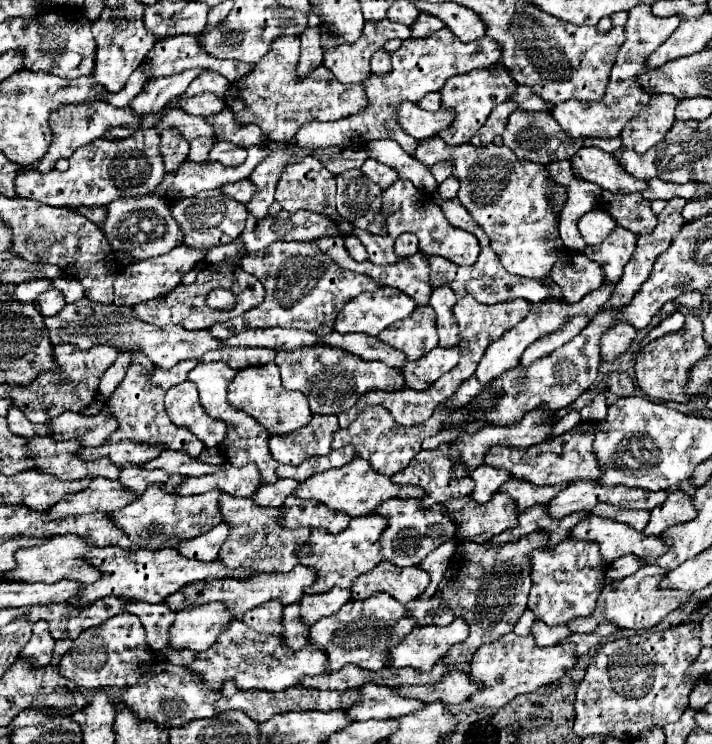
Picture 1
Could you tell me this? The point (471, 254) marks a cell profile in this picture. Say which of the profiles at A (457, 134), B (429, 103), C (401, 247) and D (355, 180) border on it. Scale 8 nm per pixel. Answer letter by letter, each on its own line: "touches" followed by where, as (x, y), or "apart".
A: apart
B: apart
C: touches (414, 234)
D: touches (380, 212)

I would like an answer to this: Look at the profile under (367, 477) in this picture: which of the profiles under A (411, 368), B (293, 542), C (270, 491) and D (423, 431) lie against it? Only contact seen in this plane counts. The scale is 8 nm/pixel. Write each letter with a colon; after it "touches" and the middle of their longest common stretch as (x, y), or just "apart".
A: apart
B: apart
C: touches (299, 488)
D: touches (372, 467)

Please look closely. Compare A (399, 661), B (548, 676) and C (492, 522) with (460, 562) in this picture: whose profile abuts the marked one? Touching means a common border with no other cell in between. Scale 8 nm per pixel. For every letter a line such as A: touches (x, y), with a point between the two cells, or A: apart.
A: touches (465, 638)
B: touches (483, 644)
C: touches (472, 540)

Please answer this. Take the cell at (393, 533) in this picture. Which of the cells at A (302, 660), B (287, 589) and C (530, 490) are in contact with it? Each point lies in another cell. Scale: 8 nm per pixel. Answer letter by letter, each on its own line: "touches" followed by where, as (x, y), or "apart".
A: apart
B: apart
C: apart

